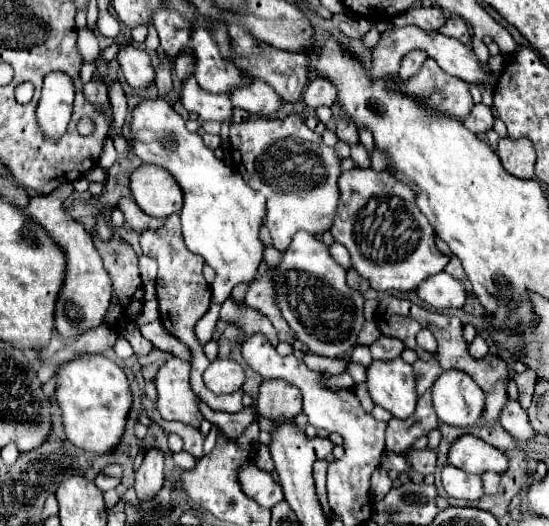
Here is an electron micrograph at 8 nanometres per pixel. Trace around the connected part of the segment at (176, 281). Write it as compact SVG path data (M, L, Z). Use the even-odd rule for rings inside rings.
M125 197L119 201L119 209L125 213L125 219L127 223L131 225L131 229L139 231L141 233L141 249L143 249L143 255L149 255L151 259L157 261L159 265L159 275L157 275L157 301L159 301L159 321L161 325L175 337L179 339L181 343L187 345L187 349L191 351L193 355L193 369L191 369L191 387L195 391L195 395L207 403L213 411L227 411L227 413L239 413L243 409L243 403L241 403L241 395L243 391L239 391L239 397L219 397L215 393L211 393L205 385L203 385L203 371L207 369L207 357L203 353L203 347L201 343L195 339L195 323L207 313L209 305L211 305L211 289L209 289L209 283L203 279L201 275L201 269L205 265L203 257L191 253L183 241L183 235L181 235L181 221L179 221L179 215L171 215L167 219L167 225L165 225L165 219L159 219L159 217L149 217L147 213L143 213L135 201L131 197Z

